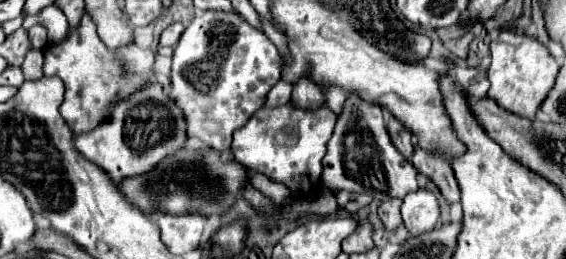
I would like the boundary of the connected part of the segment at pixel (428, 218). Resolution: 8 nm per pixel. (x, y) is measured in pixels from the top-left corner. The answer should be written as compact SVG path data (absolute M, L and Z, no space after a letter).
M428 190L410 192L402 202L402 220L410 238L432 232L438 226L438 200Z

